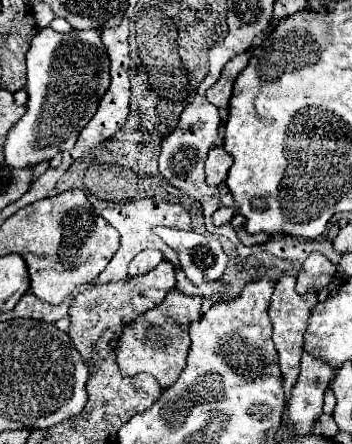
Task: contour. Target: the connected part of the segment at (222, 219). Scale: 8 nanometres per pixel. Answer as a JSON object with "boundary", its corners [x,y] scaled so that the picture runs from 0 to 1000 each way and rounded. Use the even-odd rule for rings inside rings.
{"boundary":[[[622,468],[611,482],[605,482],[605,505],[611,509],[634,509],[645,500],[656,500],[656,491],[668,486],[668,468]]]}

